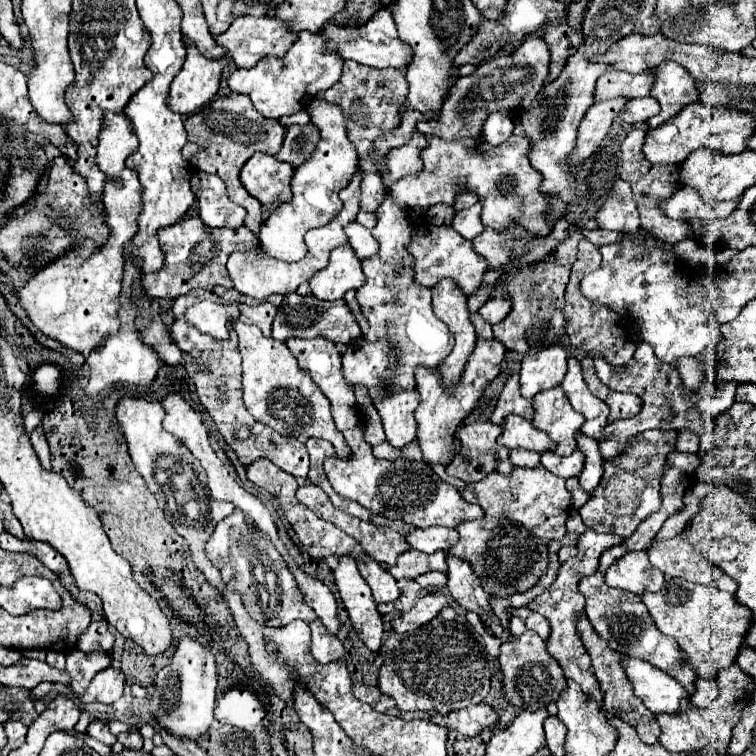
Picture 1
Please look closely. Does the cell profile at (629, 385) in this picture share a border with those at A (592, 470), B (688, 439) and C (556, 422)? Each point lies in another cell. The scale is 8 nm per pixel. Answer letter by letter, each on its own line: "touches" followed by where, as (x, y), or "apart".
A: touches (599, 451)
B: touches (690, 430)
C: apart

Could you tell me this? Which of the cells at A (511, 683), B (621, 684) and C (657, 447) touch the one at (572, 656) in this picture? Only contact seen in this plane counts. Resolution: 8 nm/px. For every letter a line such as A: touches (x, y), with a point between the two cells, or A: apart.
A: touches (556, 660)
B: touches (589, 657)
C: touches (606, 533)

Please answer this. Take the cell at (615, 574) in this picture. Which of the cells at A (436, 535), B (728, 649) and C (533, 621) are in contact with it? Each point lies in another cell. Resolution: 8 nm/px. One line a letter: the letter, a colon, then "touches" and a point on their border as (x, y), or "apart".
A: apart
B: touches (656, 591)
C: apart

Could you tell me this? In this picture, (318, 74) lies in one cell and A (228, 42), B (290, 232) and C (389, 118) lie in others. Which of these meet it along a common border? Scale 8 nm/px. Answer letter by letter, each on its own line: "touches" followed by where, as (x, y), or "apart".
A: touches (268, 55)
B: touches (310, 101)
C: touches (336, 81)

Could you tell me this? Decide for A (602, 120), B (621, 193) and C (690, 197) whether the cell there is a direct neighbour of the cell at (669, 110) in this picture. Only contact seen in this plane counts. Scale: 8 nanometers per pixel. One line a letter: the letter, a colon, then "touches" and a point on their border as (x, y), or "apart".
A: apart
B: apart
C: apart

